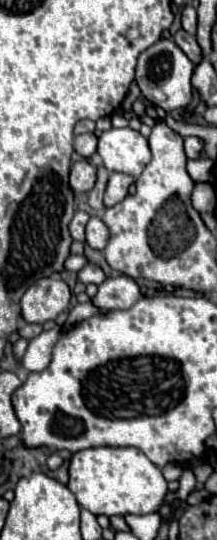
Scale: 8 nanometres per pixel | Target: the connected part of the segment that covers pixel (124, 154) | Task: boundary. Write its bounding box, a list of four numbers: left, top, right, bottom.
[97,127,151,177]

